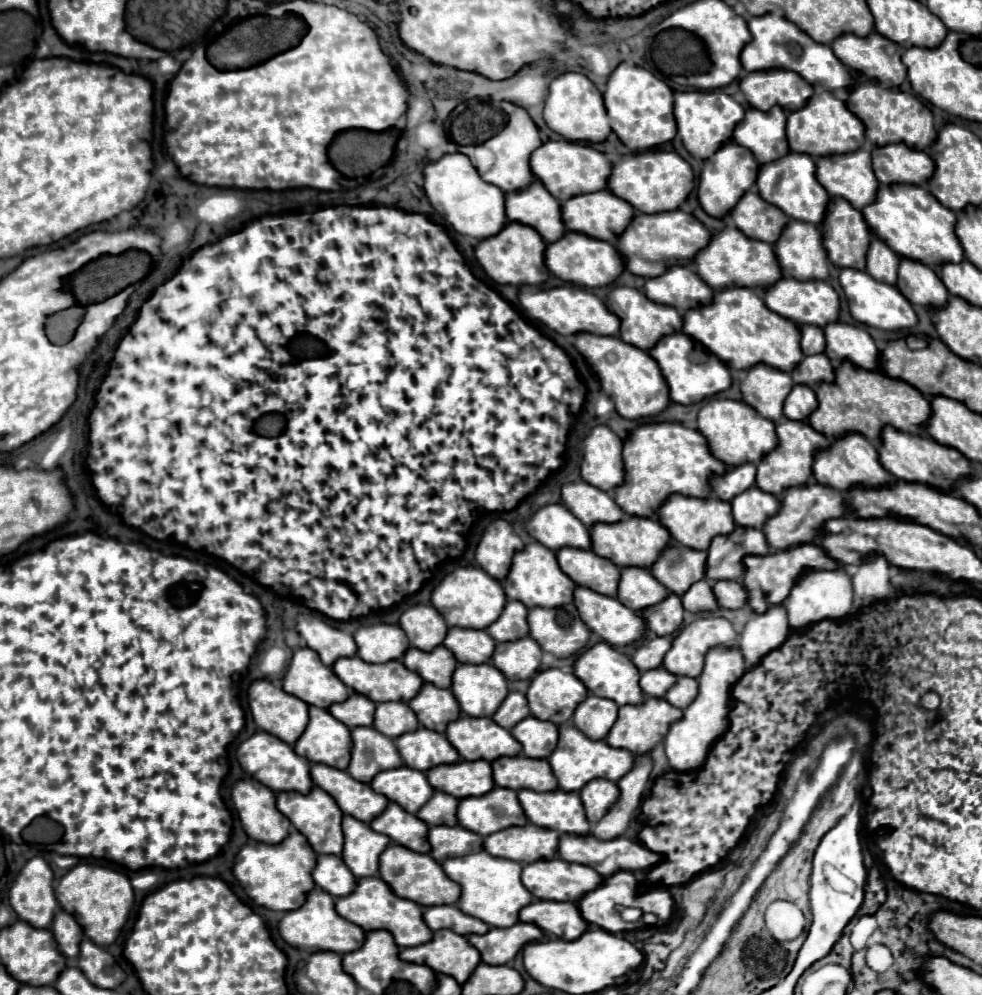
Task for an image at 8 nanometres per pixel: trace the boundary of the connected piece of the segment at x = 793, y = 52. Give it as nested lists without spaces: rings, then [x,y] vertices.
[[[764,14],[764,16],[752,16],[746,22],[748,22],[748,30],[752,34],[752,40],[744,46],[744,50],[740,54],[742,68],[746,72],[770,70],[770,68],[794,70],[808,84],[822,86],[826,90],[838,90],[838,88],[846,88],[850,84],[850,74],[844,68],[844,64],[834,56],[832,48],[828,44],[814,42],[812,38],[808,38],[808,34],[804,34],[790,20],[786,20],[778,14]]]

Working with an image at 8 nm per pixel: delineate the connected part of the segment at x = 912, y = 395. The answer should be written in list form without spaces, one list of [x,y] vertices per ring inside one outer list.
[[[846,360],[834,370],[834,376],[834,382],[822,382],[816,386],[814,392],[818,408],[808,416],[808,424],[828,440],[836,440],[848,432],[858,432],[878,442],[886,424],[910,434],[922,432],[922,426],[930,416],[930,402],[910,384],[890,378],[878,370],[858,368]]]

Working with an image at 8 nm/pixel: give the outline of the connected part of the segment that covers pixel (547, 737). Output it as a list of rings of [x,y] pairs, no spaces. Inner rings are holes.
[[[534,716],[524,718],[510,734],[522,744],[522,752],[528,758],[548,758],[558,742],[558,726],[552,722],[542,722]]]

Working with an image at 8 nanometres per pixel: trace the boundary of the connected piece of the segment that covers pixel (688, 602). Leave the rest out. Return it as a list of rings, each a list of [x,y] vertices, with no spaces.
[[[698,580],[694,582],[682,596],[682,606],[688,612],[702,612],[702,610],[716,610],[716,598],[712,594],[712,586],[706,580]]]

